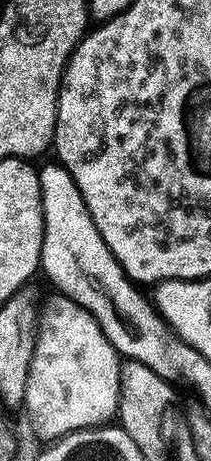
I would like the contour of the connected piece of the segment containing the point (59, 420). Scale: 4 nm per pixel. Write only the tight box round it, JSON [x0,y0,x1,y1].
[25,298,122,442]

